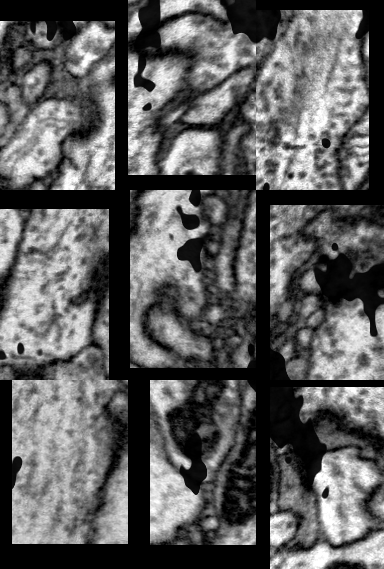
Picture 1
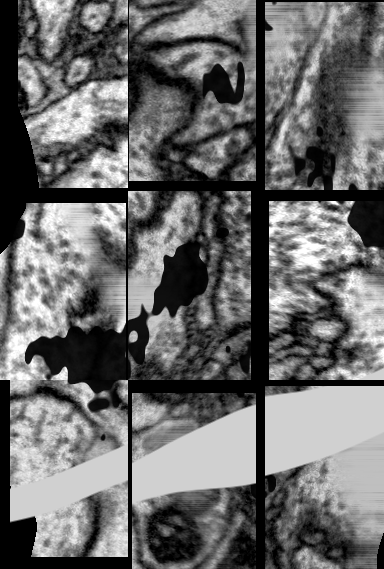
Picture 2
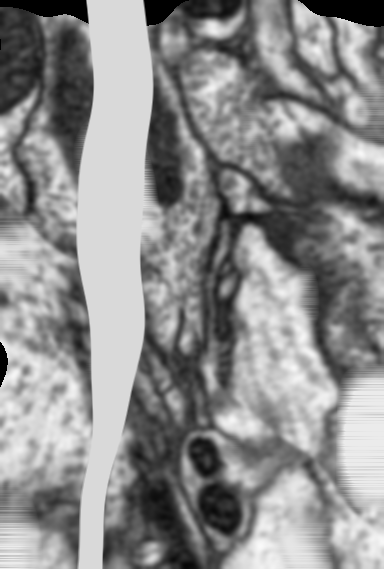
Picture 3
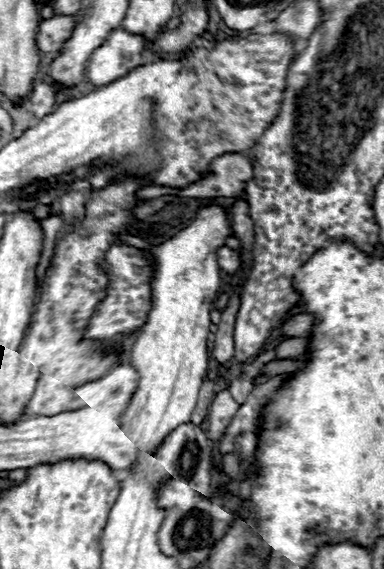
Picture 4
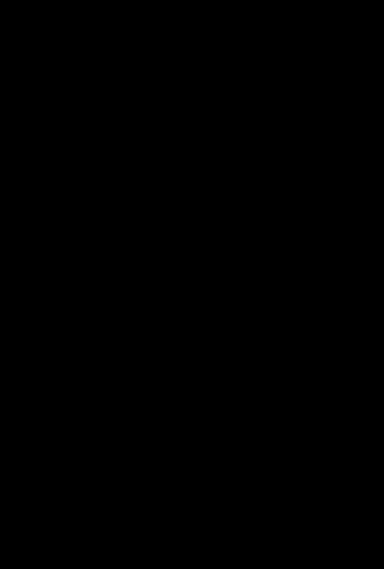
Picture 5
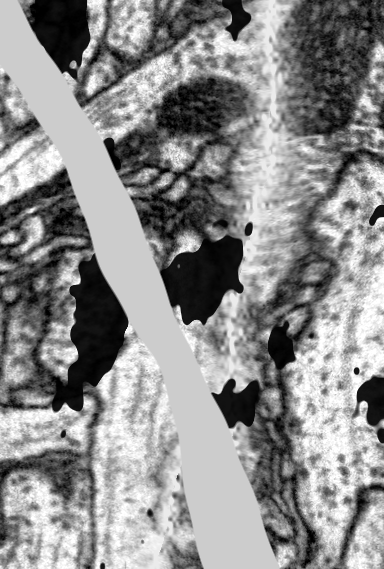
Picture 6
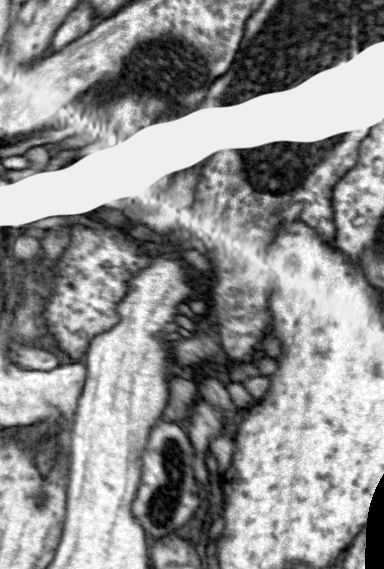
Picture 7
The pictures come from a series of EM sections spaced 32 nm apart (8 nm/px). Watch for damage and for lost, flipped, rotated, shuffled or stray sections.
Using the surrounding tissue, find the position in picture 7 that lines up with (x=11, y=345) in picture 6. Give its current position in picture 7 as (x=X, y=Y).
(x=24, y=299)

